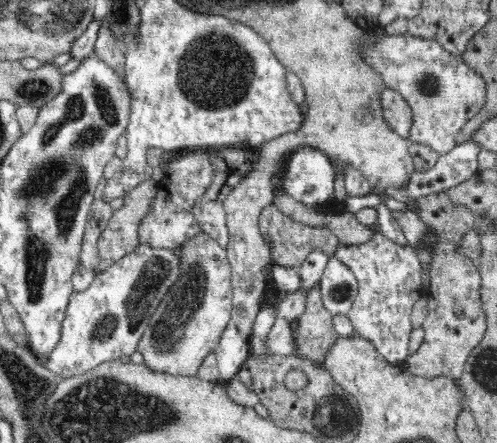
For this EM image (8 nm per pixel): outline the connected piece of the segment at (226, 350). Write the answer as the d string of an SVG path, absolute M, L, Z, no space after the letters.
M232 324L223 331L220 343L215 348L215 356L223 385L235 378L249 358L249 344L242 339L240 331Z

